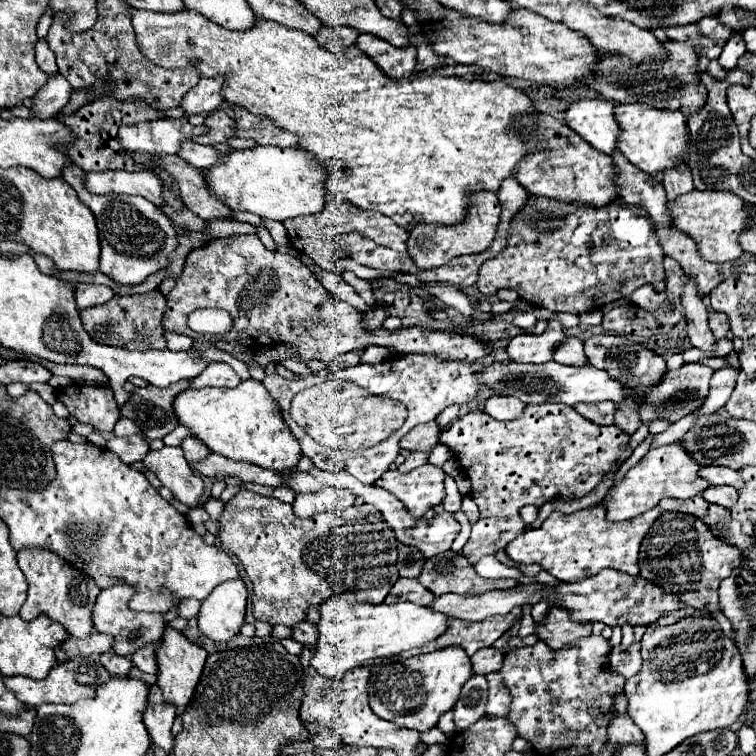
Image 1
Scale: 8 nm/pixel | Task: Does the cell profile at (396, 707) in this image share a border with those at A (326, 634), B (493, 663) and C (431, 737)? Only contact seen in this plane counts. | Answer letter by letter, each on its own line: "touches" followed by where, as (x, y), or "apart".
A: touches (386, 657)
B: touches (471, 664)
C: touches (429, 729)

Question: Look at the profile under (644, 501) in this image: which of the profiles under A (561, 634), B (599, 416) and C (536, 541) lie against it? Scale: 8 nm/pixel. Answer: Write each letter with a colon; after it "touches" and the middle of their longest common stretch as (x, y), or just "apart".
A: apart
B: apart
C: touches (625, 519)

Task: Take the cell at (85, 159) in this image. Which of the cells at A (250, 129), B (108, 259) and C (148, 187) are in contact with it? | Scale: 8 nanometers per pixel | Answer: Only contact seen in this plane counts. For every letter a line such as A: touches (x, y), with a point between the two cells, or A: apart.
A: apart
B: touches (80, 167)
C: touches (117, 169)

